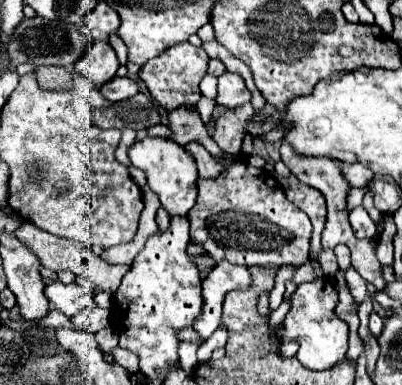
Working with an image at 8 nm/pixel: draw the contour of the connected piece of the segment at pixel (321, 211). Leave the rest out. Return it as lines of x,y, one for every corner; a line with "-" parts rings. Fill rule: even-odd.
293,174
287,178
277,178
285,196
297,206
301,208
311,224
313,224
313,238
311,238
311,254
315,256
321,250
321,232
325,228
325,216
327,216
327,208
325,208
325,198
319,190
303,184
301,180
297,180

